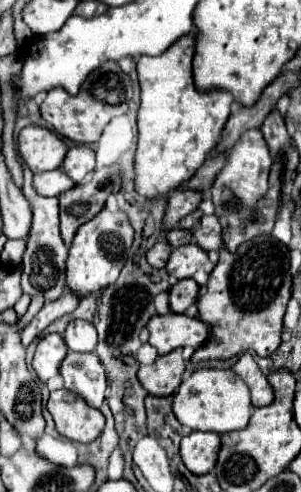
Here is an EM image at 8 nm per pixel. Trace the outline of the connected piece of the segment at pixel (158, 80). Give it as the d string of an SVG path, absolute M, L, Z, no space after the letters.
M180 37L164 55L136 59L138 81L142 87L142 103L138 109L138 151L136 151L136 191L144 197L168 195L182 181L188 181L206 161L208 153L220 141L230 103L234 97L222 89L200 91L192 77L196 37Z

